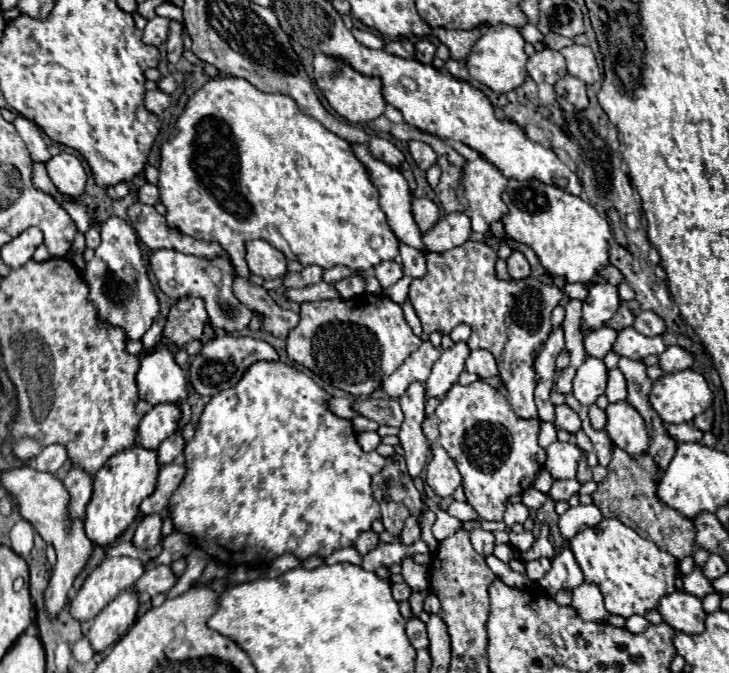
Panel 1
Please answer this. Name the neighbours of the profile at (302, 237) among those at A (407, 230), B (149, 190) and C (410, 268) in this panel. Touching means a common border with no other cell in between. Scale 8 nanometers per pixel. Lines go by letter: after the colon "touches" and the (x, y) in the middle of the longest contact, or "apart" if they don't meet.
A: touches (376, 191)
B: touches (158, 193)
C: touches (398, 250)

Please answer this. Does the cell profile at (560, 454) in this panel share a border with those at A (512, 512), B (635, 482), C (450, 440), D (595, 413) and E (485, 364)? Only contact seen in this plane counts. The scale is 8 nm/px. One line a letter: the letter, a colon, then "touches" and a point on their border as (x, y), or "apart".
A: apart
B: apart
C: touches (545, 458)
D: apart
E: apart

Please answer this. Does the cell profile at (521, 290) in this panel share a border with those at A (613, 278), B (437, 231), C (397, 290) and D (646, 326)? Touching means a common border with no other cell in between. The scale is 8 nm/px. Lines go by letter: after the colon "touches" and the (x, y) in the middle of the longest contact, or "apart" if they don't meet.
A: apart
B: touches (447, 249)
C: touches (408, 288)
D: apart

